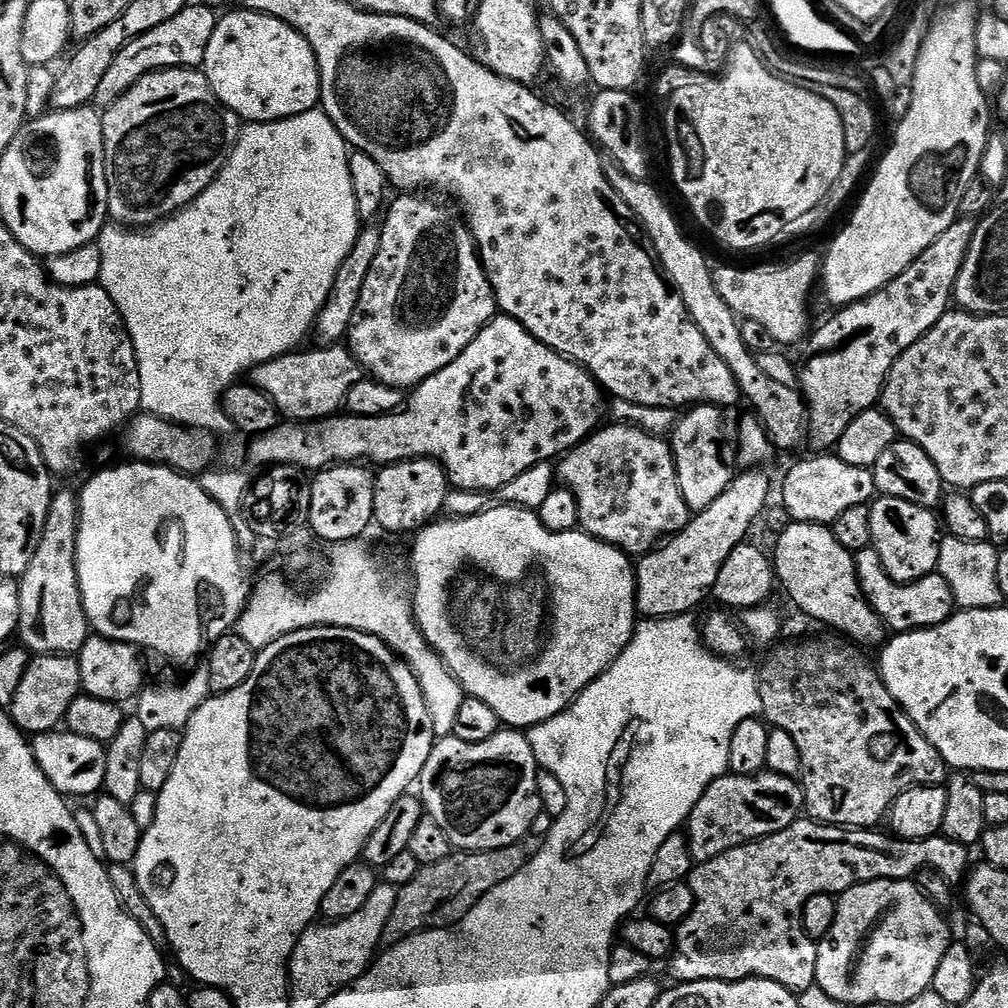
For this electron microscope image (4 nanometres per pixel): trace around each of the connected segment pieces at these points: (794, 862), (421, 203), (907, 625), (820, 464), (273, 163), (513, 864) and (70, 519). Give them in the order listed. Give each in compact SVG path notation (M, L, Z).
M801 818L794 821L790 826L786 826L786 830L782 830L778 834L770 834L761 840L751 840L748 844L731 848L730 850L726 850L726 854L718 854L718 858L714 858L713 860L701 860L693 867L686 881L690 886L690 890L694 890L694 898L696 899L694 902L694 910L682 923L675 925L674 928L674 951L670 957L673 981L681 984L699 986L703 980L727 982L729 980L759 978L768 981L770 984L781 984L786 990L797 994L805 992L806 989L815 985L816 967L818 966L818 954L816 953L817 941L811 940L804 932L804 927L802 926L802 910L806 906L806 902L810 898L814 898L814 894L822 894L823 892L839 894L851 888L855 883L865 884L871 880L912 880L913 877L925 871L925 869L938 873L942 878L946 878L949 884L956 886L967 877L970 871L968 852L969 849L965 845L954 842L942 834L931 836L925 840L902 840L891 834L885 834L883 836L880 830L857 830L835 824L822 824L811 818Z
M400 194L397 196L400 197L396 201L393 199L383 213L382 221L384 220L384 224L382 223L380 228L378 258L374 258L374 266L370 266L370 274L366 274L366 283L362 286L362 294L358 298L358 310L354 310L352 325L348 328L346 346L352 351L354 358L371 379L382 382L391 388L412 390L426 378L438 374L438 370L450 366L450 362L454 362L454 358L458 358L458 354L462 354L462 350L466 350L466 346L470 346L470 342L474 342L474 338L478 338L480 331L490 321L496 319L498 309L496 307L496 295L490 286L488 275L484 272L484 264L480 261L476 240L472 237L472 231L463 219L455 211L452 213L450 209L443 208L442 205L435 204L432 200L427 200L424 197L427 195Z
M871 547L855 553L856 573L864 597L880 616L885 629L893 633L917 632L919 628L933 628L946 622L957 611L956 599L946 582L939 574L923 576L912 584L899 584L882 566L876 549Z
M835 454L812 455L816 456L798 461L784 476L784 508L795 523L831 526L843 512L868 504L877 495L870 468L850 466Z
M323 110L303 112L285 120L271 120L268 124L248 122L243 125L238 142L228 155L224 169L217 174L216 181L206 186L200 197L193 200L187 208L180 209L158 224L139 230L115 222L105 223L98 237L102 250L102 274L98 283L106 290L106 294L110 294L114 306L118 306L124 326L134 342L138 374L142 382L140 406L147 415L169 420L172 424L182 424L205 434L216 434L212 432L227 429L229 423L222 407L225 390L241 378L247 377L258 365L297 351L307 336L309 339L320 311L324 309L324 303L332 293L338 270L342 262L346 262L346 254L350 254L362 227L358 202L354 202L354 182L350 178L349 155L349 144Z
M511 844L489 852L453 851L451 856L442 858L442 862L425 864L420 872L405 888L396 893L394 911L390 914L390 922L386 922L383 943L391 946L400 944L406 938L439 925L444 916L440 907L456 900L457 921L466 918L474 910L474 906L482 897L488 896L494 886L502 886L502 882L512 880L522 866L529 863L530 856L523 852L520 844Z
M75 491L60 492L53 495L50 510L46 514L46 526L42 526L42 538L38 542L38 550L34 550L34 558L30 558L30 566L18 577L20 586L20 622L18 640L29 653L37 656L70 656L79 654L90 635L88 615L82 602L82 594L78 586L78 570L76 569L76 547L78 546L78 530L80 529L80 498Z

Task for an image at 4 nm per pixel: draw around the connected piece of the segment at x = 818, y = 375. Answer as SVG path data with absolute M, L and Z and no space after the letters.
M957 218L954 223L930 247L922 250L922 254L898 278L894 278L885 288L878 290L857 304L850 304L839 309L837 316L832 316L820 329L810 336L812 348L816 353L798 368L798 388L804 397L808 410L806 436L812 439L813 449L832 450L837 442L846 434L846 426L854 422L858 414L867 408L877 407L881 399L884 383L888 380L894 362L914 342L918 342L932 327L950 311L954 300L958 274L962 270L962 262L966 262L966 254L970 250L970 242L974 238L977 221L972 218Z

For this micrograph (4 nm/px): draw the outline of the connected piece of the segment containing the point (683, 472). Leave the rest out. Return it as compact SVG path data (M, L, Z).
M697 404L689 407L673 426L670 443L676 459L678 486L682 486L682 498L686 498L689 513L704 512L710 506L714 506L714 502L718 502L718 498L722 498L722 494L726 494L728 487L737 478L738 448L734 443L733 433L732 436L728 433L728 424L724 421L724 416L725 413L714 404Z

